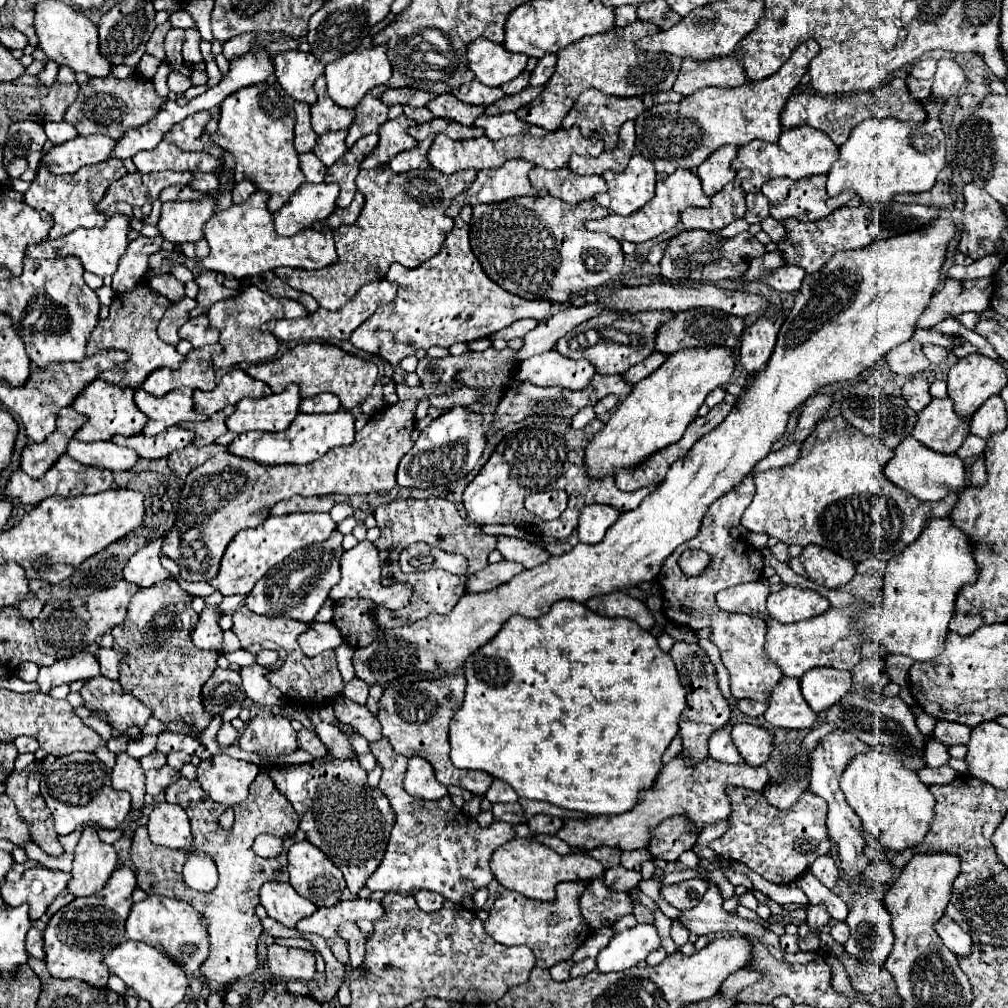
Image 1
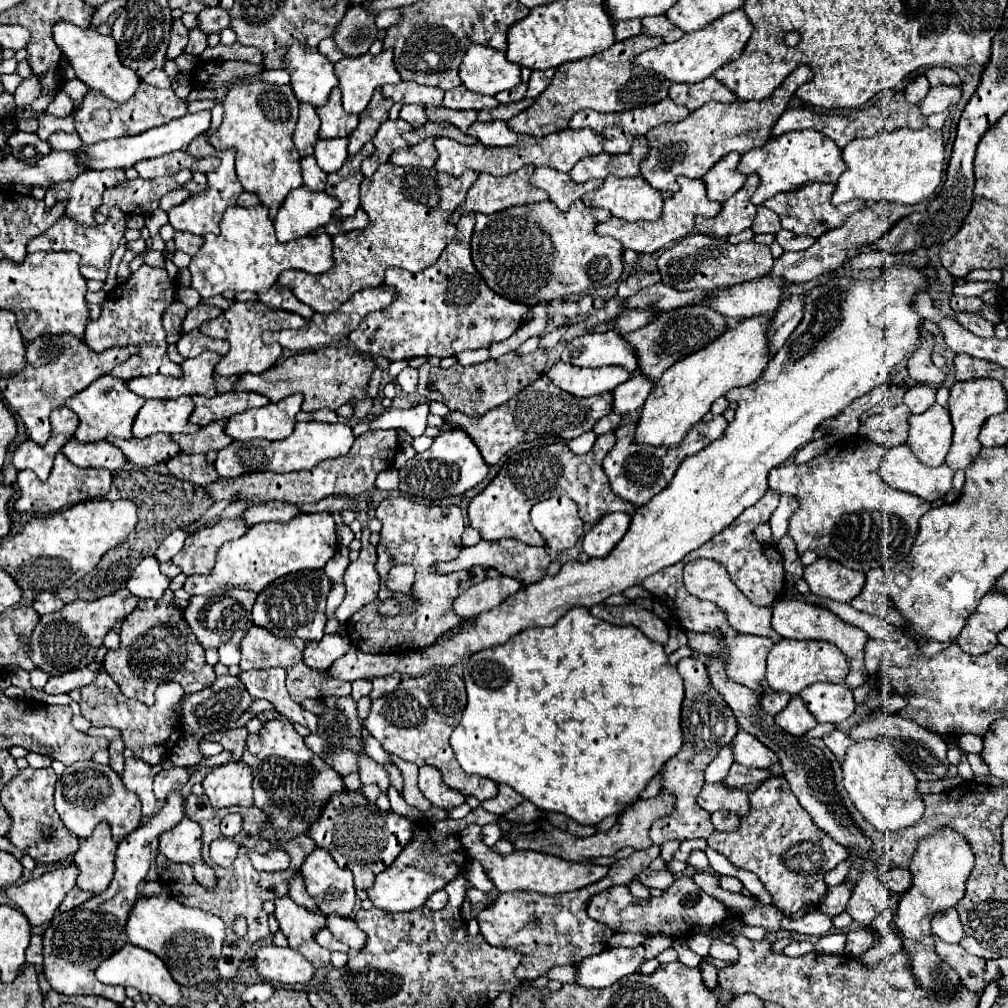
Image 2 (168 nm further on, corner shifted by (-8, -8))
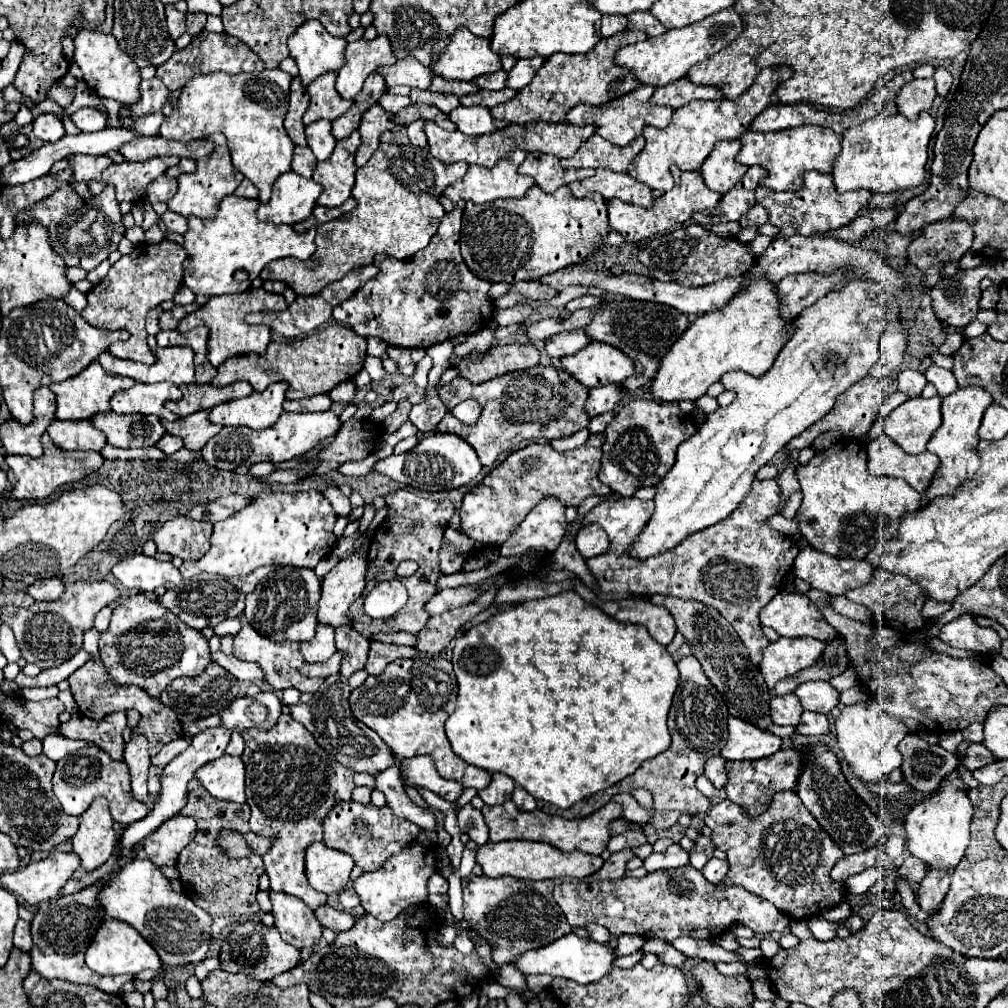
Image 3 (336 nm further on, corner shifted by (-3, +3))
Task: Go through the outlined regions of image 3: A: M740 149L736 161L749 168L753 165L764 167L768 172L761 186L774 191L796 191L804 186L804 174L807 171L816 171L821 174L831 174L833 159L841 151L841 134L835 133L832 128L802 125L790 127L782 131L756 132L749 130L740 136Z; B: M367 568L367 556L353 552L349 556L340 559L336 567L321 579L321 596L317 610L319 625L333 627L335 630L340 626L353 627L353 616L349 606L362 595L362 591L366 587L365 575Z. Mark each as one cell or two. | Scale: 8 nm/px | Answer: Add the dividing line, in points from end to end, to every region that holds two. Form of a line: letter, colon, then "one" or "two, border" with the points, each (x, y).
A: one
B: one

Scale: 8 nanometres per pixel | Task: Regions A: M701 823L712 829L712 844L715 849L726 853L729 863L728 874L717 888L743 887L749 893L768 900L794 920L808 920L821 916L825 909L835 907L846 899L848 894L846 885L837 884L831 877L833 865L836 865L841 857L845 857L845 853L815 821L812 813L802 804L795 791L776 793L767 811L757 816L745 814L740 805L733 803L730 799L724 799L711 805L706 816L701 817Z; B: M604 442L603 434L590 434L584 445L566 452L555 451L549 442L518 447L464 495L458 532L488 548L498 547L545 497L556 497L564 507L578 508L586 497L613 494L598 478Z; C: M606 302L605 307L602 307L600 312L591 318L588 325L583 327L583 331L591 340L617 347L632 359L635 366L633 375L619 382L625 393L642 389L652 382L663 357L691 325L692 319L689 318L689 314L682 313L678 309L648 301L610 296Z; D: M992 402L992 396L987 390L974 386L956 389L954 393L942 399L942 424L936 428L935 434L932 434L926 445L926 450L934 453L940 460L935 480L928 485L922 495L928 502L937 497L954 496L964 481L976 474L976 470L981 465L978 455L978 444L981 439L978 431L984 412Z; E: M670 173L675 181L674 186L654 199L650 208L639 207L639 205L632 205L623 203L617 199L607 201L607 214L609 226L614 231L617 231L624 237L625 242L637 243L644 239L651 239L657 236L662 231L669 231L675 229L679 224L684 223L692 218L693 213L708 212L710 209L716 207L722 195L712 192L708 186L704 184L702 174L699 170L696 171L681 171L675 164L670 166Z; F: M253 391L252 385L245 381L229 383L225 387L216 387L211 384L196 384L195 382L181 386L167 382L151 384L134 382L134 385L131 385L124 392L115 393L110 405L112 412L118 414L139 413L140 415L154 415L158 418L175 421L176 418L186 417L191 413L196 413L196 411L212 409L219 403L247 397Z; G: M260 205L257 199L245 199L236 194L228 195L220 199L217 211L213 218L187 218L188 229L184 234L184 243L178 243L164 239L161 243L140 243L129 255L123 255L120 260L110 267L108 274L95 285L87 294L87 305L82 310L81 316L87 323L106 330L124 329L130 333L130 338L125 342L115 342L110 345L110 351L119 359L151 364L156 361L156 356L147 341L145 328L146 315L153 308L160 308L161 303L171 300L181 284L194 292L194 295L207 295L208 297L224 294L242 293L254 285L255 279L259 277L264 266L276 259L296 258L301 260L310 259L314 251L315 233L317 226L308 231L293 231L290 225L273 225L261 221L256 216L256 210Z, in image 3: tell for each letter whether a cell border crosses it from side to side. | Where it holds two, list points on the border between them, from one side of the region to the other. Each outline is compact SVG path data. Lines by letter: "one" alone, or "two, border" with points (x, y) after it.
A: one
B: one
C: one
D: one
E: one
F: two, border (181, 386), (181, 397), (177, 400), (170, 400), (165, 405), (177, 417)
G: two, border (181, 246), (184, 251), (184, 258), (181, 263), (183, 283)

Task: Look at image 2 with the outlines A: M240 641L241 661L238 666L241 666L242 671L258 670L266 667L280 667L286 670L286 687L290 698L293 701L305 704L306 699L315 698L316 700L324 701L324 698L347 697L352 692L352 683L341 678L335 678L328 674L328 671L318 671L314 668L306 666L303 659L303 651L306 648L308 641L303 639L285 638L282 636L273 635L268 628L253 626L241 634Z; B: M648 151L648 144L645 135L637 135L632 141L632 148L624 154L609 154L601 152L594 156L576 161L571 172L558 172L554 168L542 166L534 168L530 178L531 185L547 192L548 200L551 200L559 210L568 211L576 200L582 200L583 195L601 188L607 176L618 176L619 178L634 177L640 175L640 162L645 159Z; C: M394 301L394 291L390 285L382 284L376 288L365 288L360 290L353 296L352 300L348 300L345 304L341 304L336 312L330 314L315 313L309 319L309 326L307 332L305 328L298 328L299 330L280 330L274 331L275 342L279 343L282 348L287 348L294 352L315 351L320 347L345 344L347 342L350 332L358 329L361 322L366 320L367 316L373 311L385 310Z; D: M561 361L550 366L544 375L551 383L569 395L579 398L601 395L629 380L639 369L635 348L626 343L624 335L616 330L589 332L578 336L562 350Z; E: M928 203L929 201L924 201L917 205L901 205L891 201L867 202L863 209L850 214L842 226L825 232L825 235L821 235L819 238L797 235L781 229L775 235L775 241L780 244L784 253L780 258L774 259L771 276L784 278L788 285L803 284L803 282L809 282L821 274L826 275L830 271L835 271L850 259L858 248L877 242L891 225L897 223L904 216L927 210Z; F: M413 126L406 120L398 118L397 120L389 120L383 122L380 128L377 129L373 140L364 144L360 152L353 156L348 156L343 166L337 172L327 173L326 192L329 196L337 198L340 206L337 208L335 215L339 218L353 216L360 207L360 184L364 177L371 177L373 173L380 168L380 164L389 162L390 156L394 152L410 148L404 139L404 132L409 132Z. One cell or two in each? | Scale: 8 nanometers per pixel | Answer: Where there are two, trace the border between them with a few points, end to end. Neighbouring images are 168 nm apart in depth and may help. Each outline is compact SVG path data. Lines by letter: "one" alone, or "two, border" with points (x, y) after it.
A: one
B: two, border (568, 173), (578, 182), (584, 182), (592, 178), (600, 178), (603, 181)
C: one
D: two, border (561, 361), (588, 367), (618, 365), (629, 375)
E: two, border (816, 238), (805, 249), (784, 252)
F: two, border (372, 140), (374, 152), (360, 164), (360, 172), (364, 176)

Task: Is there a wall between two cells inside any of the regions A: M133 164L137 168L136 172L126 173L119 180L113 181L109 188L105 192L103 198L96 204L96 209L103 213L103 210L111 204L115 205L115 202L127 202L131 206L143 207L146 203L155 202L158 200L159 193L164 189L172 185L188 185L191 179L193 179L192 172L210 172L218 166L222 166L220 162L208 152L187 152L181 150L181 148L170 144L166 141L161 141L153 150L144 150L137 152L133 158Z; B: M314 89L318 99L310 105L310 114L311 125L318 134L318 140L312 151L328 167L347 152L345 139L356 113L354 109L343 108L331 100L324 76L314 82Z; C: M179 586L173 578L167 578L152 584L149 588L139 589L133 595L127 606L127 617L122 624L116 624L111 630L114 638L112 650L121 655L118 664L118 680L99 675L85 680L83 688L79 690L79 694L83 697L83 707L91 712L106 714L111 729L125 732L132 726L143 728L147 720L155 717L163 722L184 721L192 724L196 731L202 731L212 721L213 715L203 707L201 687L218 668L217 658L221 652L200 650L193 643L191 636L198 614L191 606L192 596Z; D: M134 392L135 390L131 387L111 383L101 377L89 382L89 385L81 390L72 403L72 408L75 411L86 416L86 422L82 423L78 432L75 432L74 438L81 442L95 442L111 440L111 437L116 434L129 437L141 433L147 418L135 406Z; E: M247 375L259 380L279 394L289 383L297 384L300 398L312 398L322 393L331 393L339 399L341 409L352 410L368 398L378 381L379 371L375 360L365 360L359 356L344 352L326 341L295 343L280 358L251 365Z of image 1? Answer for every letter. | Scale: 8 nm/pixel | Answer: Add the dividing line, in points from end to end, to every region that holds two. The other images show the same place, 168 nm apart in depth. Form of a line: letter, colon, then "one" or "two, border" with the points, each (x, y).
A: two, border (137, 171), (147, 173), (157, 170), (173, 170), (191, 173)
B: two, border (347, 130), (331, 130), (318, 137)
C: two, border (118, 680), (118, 683), (125, 691), (134, 695), (151, 711), (152, 716)
D: one
E: one

